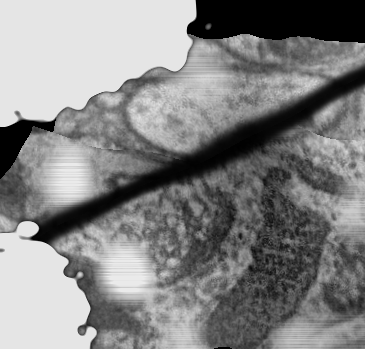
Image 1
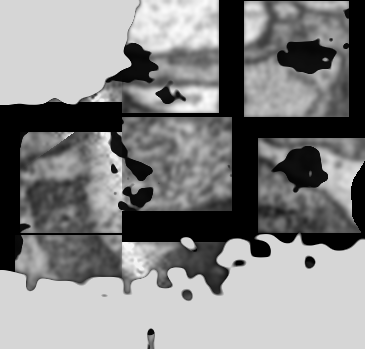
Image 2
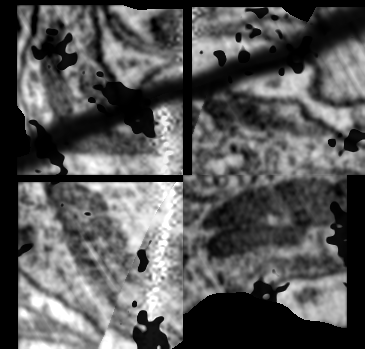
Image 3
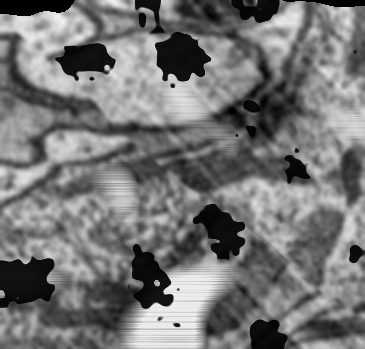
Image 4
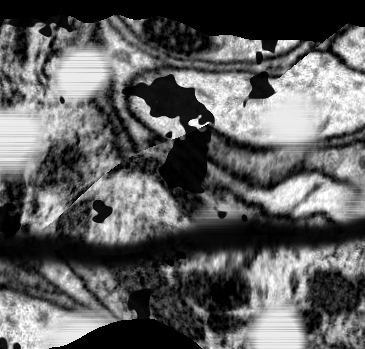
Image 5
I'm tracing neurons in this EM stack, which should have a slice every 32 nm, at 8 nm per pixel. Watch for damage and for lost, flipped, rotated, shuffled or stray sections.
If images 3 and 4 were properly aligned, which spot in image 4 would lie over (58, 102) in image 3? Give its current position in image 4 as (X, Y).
(357, 63)

